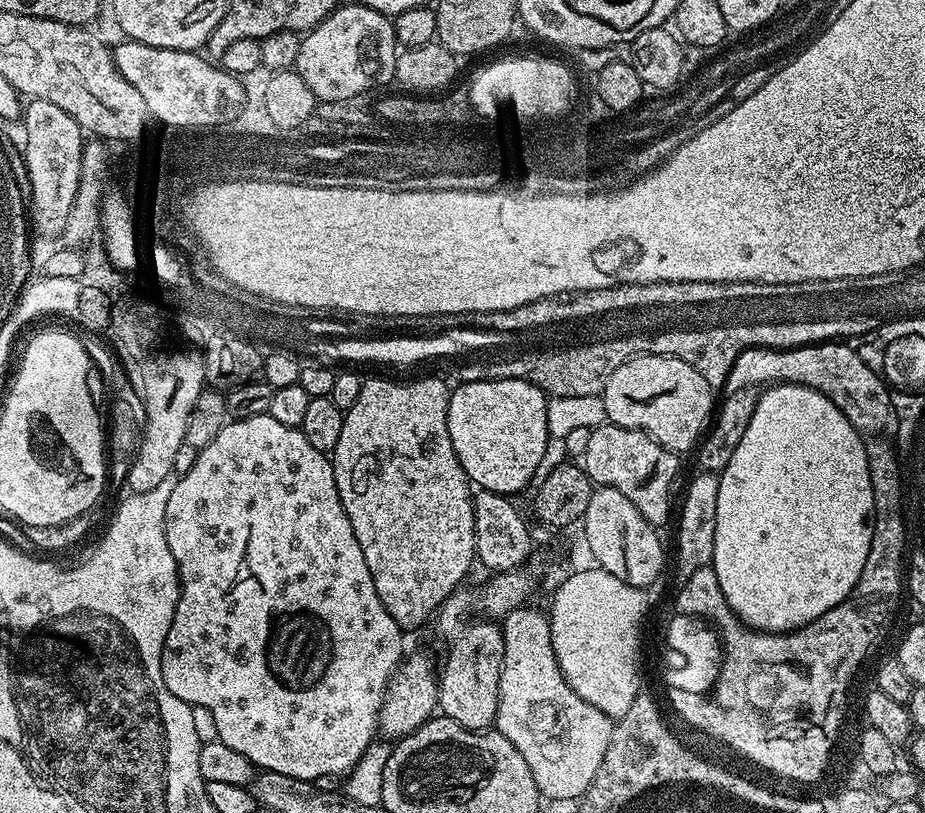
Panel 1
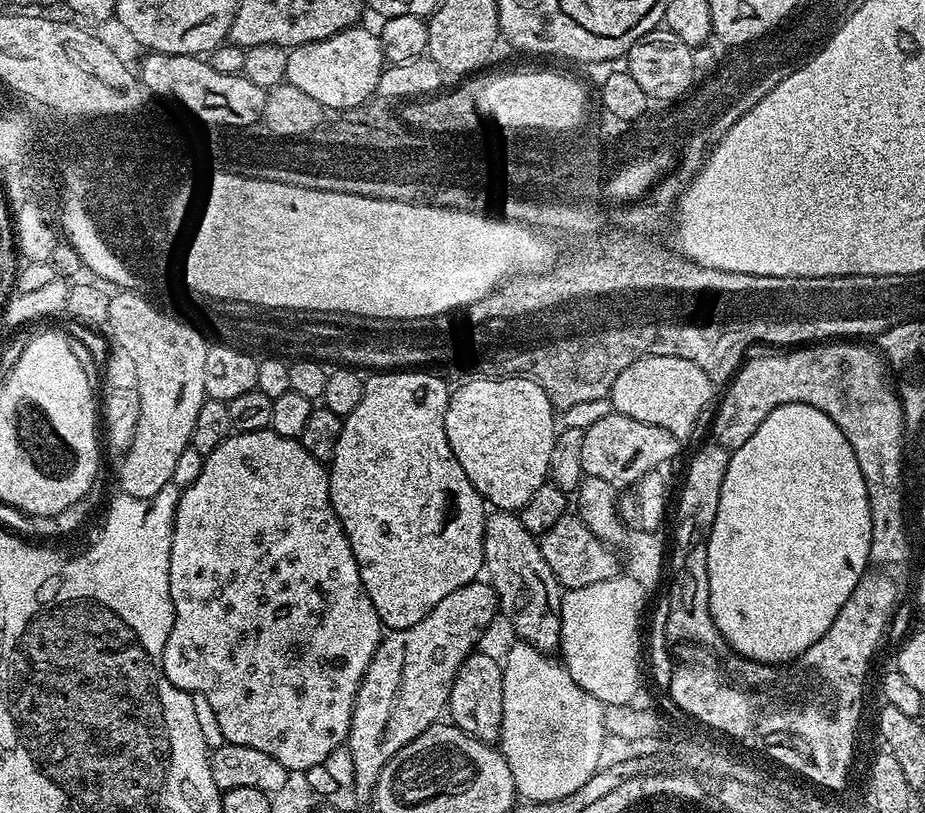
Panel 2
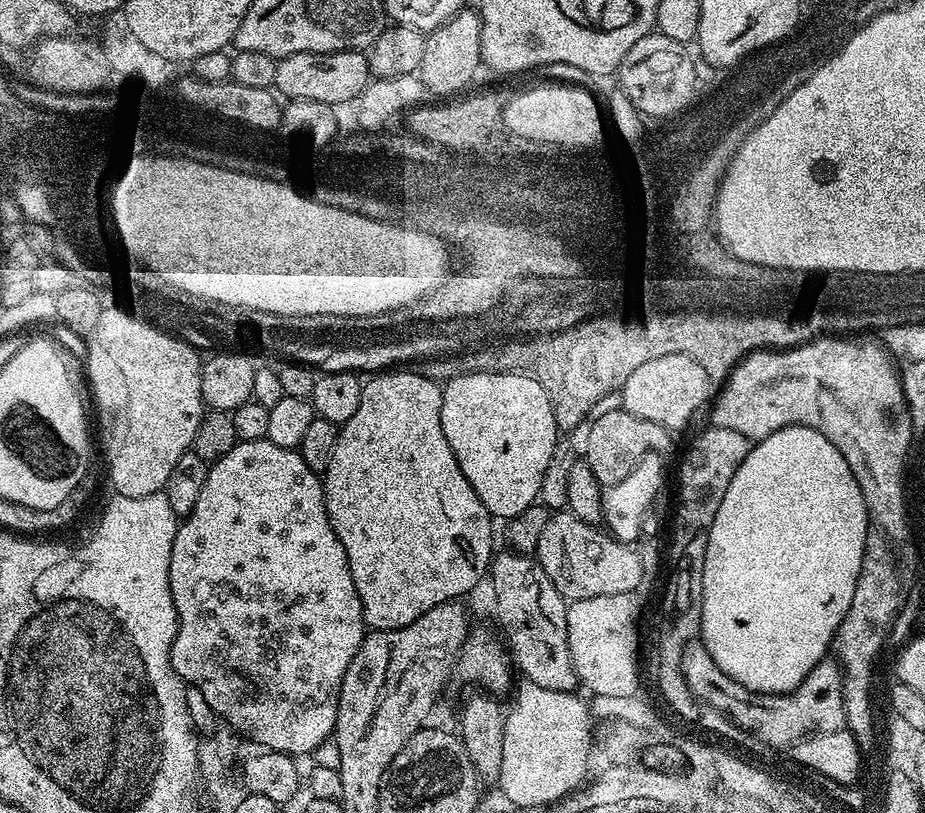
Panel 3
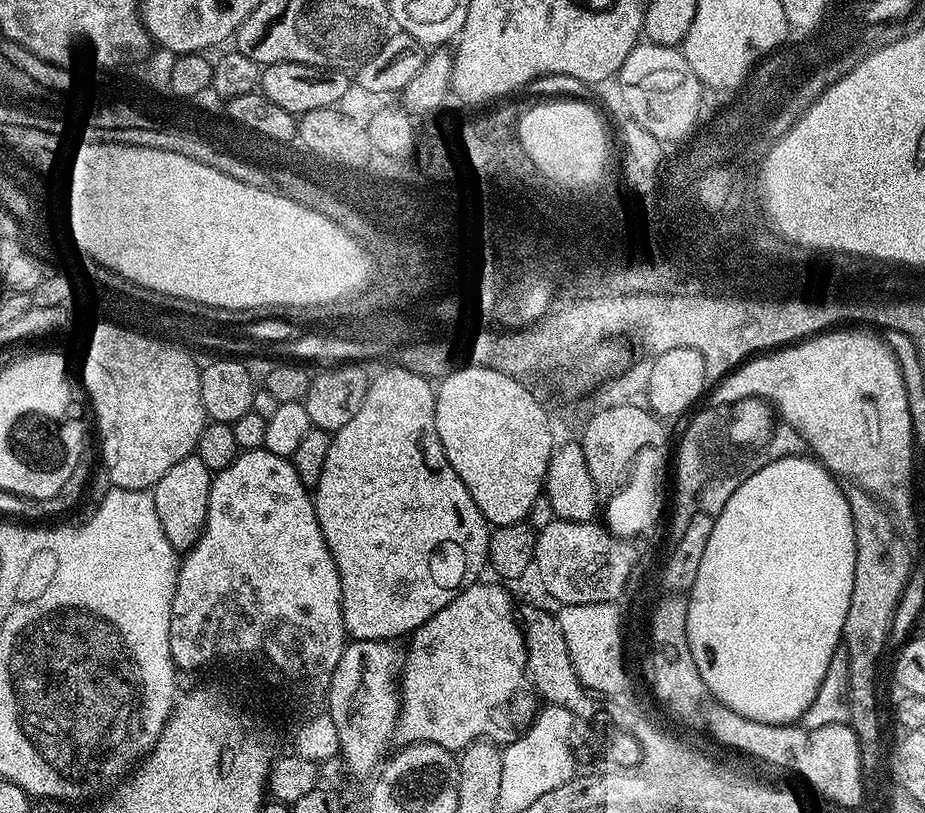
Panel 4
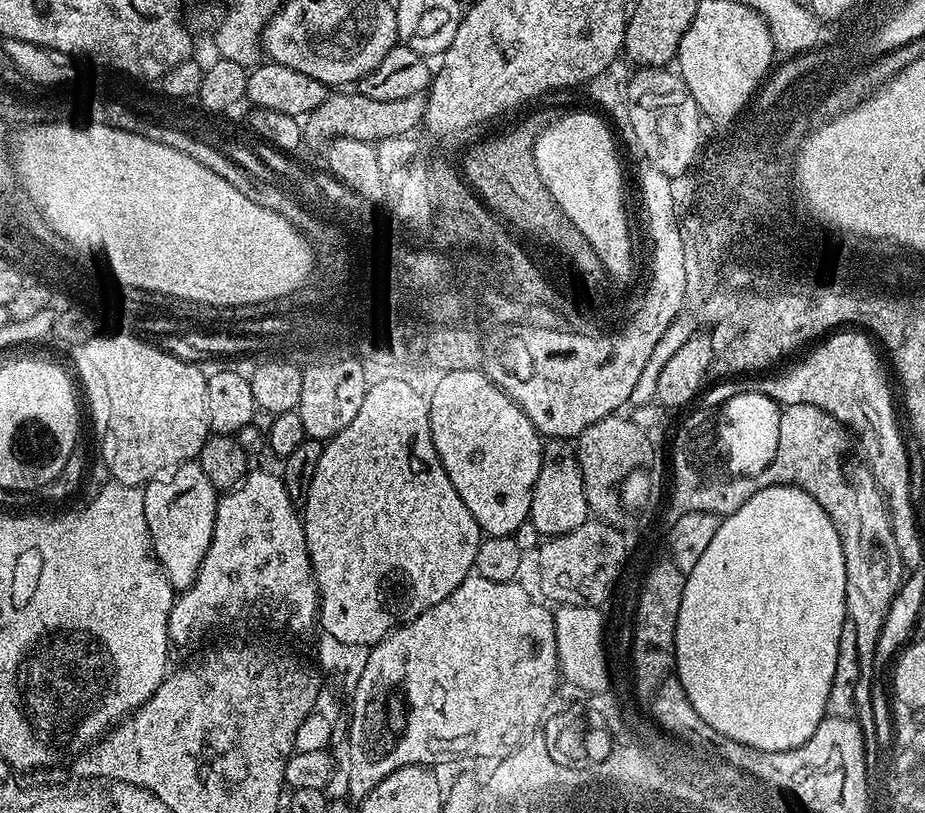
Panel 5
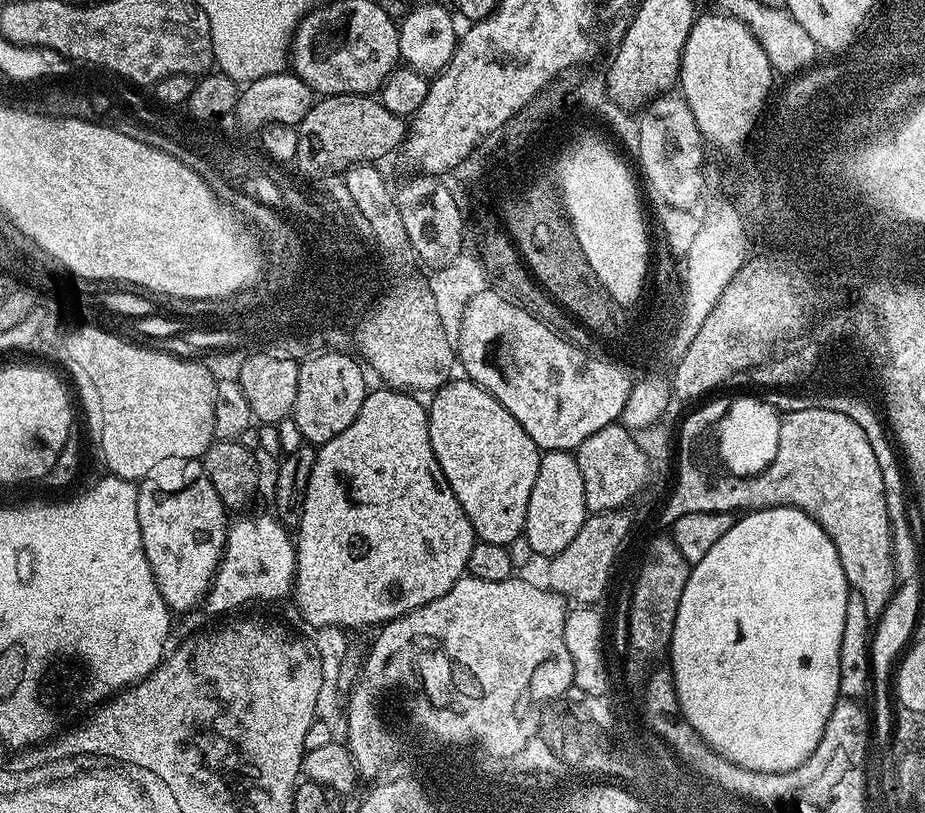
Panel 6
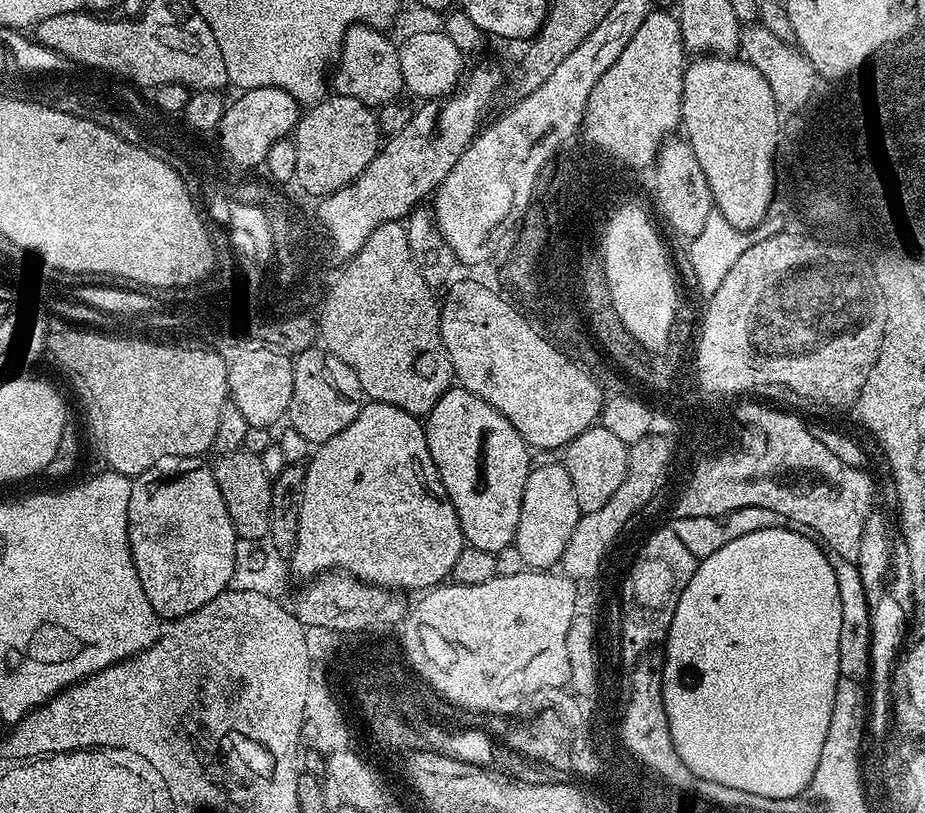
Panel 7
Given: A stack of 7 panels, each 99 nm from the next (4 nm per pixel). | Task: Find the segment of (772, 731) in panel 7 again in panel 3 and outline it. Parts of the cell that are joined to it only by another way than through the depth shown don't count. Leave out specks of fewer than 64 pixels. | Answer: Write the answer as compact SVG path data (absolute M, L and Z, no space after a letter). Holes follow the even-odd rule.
M792 424L792 425L790 425L790 426L789 426L789 427L788 427L788 428L782 428L782 429L779 429L779 430L778 430L778 431L777 431L777 432L776 432L776 433L772 433L772 434L770 434L770 435L769 435L769 436L768 436L768 437L766 437L766 438L765 438L765 439L764 439L764 440L762 440L762 441L759 441L759 442L756 442L756 443L753 443L753 444L752 444L752 445L751 445L751 447L749 447L749 450L748 450L748 453L747 453L747 454L746 454L746 458L745 458L745 459L744 459L744 461L743 461L743 462L742 462L742 466L738 466L738 470L737 470L737 471L736 471L736 473L735 473L735 474L734 474L734 478L730 478L730 486L726 486L726 494L725 494L725 495L724 495L724 497L723 497L723 498L722 498L722 502L721 502L721 503L720 503L720 505L719 505L719 506L718 506L718 514L714 514L714 522L713 522L713 523L712 523L712 525L710 525L710 527L709 527L709 528L707 528L707 529L706 529L706 535L707 535L707 538L708 538L708 545L707 545L707 546L706 546L706 562L705 562L705 569L704 569L704 571L703 571L703 575L702 575L702 604L701 604L701 624L700 624L700 640L701 640L701 642L702 642L702 644L703 644L703 645L704 645L704 650L705 650L705 652L706 652L706 653L707 653L707 659L708 659L708 660L709 660L709 661L712 661L712 662L713 662L713 663L715 663L715 664L716 664L716 665L717 665L717 667L719 667L719 668L720 668L720 669L721 669L721 671L723 671L723 672L724 672L724 674L726 674L726 675L728 675L728 676L729 676L729 677L730 677L730 678L731 678L731 679L732 679L732 680L737 680L737 681L738 681L738 682L739 682L739 683L740 683L740 684L741 684L741 685L742 685L742 686L744 686L744 687L746 687L746 688L748 688L748 689L749 689L749 691L751 691L751 692L753 692L753 693L755 693L755 694L767 694L767 693L781 693L781 692L792 692L792 691L793 691L793 690L794 690L794 689L796 689L796 687L798 687L798 686L799 686L799 684L800 684L800 683L801 683L801 682L802 682L802 681L803 681L803 680L804 680L804 679L805 679L805 678L806 678L806 674L810 674L810 670L814 670L814 666L815 666L815 665L816 665L816 664L818 664L818 663L821 663L821 661L823 661L823 660L824 660L824 659L825 659L825 658L824 658L824 657L823 657L823 656L824 656L824 655L826 655L826 654L827 654L827 652L828 652L828 655L829 655L829 652L830 652L830 649L831 649L831 648L832 648L832 647L833 647L833 644L834 644L834 641L835 641L835 638L836 638L836 631L837 631L837 630L838 630L838 626L839 626L839 625L840 625L840 623L841 623L841 622L842 622L842 618L846 618L846 610L850 610L850 598L854 598L854 586L855 586L855 585L856 585L856 583L857 583L857 582L858 582L858 574L859 574L859 573L860 573L860 571L861 571L861 570L862 570L862 562L863 562L863 561L864 561L864 547L865 547L865 546L866 546L866 538L867 538L867 537L868 537L868 533L869 533L869 531L870 531L870 521L869 521L869 518L868 518L868 507L867 507L867 506L866 506L866 502L865 502L865 501L864 501L864 499L863 499L863 498L862 498L862 490L861 490L861 489L860 489L860 487L859 487L859 486L858 486L858 482L857 482L857 481L856 481L856 479L855 479L855 478L854 478L854 474L853 474L853 473L852 473L852 471L851 471L851 470L850 470L850 466L846 466L846 458L842 458L842 454L841 454L841 453L840 453L840 451L839 451L839 450L838 450L838 446L834 446L834 443L833 443L833 442L830 442L830 440L829 440L829 438L826 438L826 437L824 437L824 436L823 436L823 434L821 434L821 433L820 433L820 432L819 432L819 431L818 431L818 430L816 430L816 429L812 429L812 428L807 428L807 427L806 427L806 425L802 425L802 424Z

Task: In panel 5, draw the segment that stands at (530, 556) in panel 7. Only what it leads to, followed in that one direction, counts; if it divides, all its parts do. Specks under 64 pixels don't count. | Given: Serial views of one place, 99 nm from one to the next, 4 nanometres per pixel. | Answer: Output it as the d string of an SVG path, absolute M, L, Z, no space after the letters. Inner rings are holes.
M552 438L547 441L544 457L538 470L538 478L534 482L532 505L528 515L532 525L544 538L564 536L568 532L577 530L590 518L576 449L567 439Z

